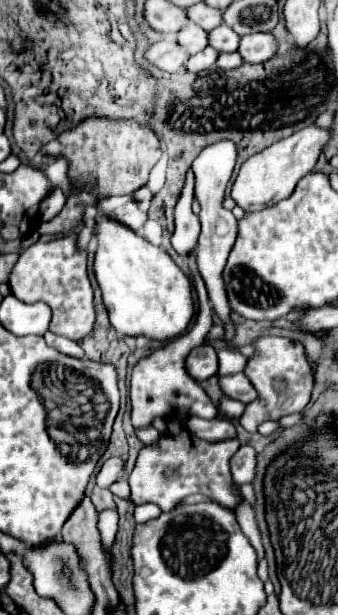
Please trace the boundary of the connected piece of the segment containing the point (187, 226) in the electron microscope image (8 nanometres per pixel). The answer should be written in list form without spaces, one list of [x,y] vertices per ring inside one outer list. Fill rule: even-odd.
[[[189,170],[175,206],[175,232],[171,236],[171,244],[175,252],[181,256],[187,256],[197,246],[199,216],[195,216],[191,210],[193,200],[195,200],[195,174],[193,170]]]

